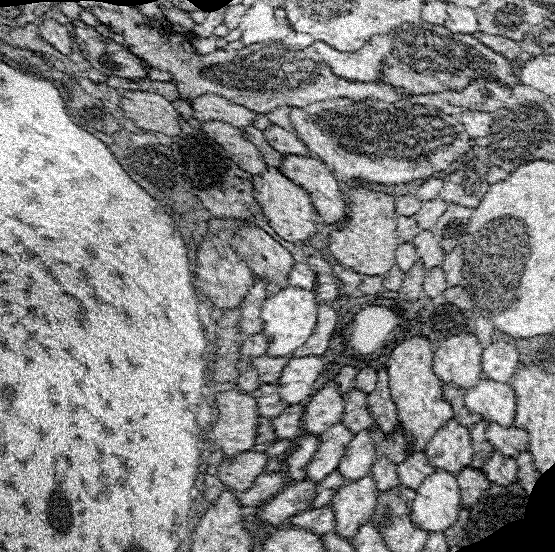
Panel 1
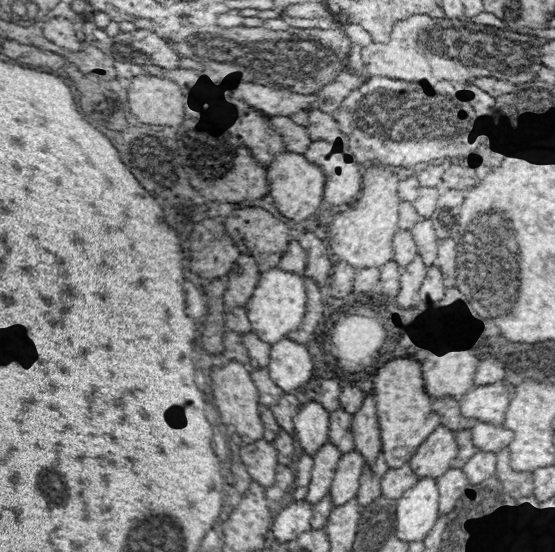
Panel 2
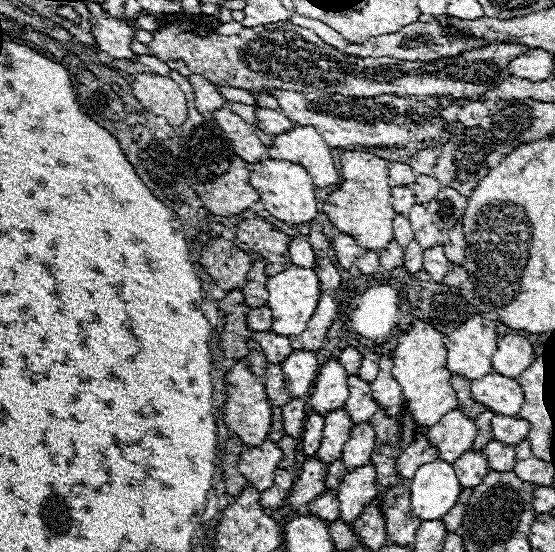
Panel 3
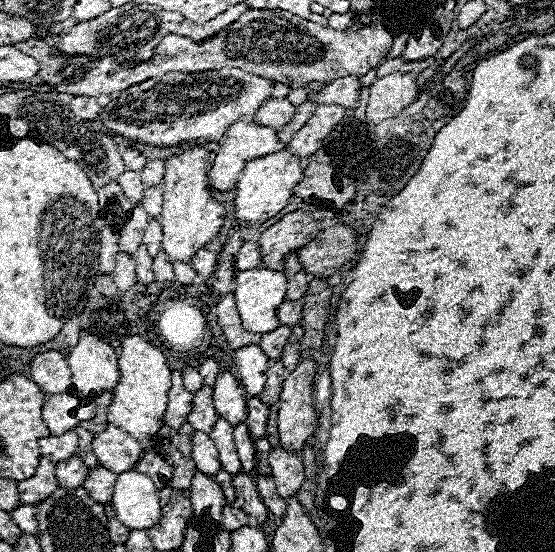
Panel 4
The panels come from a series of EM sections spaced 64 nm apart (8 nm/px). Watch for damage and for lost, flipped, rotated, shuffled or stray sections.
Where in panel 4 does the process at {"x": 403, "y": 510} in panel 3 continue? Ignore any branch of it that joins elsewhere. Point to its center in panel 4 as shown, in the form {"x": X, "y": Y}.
{"x": 167, "y": 535}

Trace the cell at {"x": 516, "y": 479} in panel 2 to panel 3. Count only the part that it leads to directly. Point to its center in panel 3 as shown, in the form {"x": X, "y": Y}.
{"x": 527, "y": 468}

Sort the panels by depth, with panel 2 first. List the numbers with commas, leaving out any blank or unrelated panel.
2, 1, 4, 3

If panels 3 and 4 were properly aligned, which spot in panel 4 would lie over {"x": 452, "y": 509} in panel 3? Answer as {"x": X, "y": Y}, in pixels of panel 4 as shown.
{"x": 116, "y": 517}

